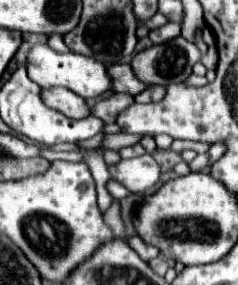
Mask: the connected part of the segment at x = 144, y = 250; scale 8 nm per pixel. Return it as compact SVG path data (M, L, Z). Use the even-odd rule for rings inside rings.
M137 235L131 236L128 242L131 248L139 254L141 260L147 260L147 262L149 262L149 260L153 260L155 256L159 256L159 249L157 247L145 244Z

